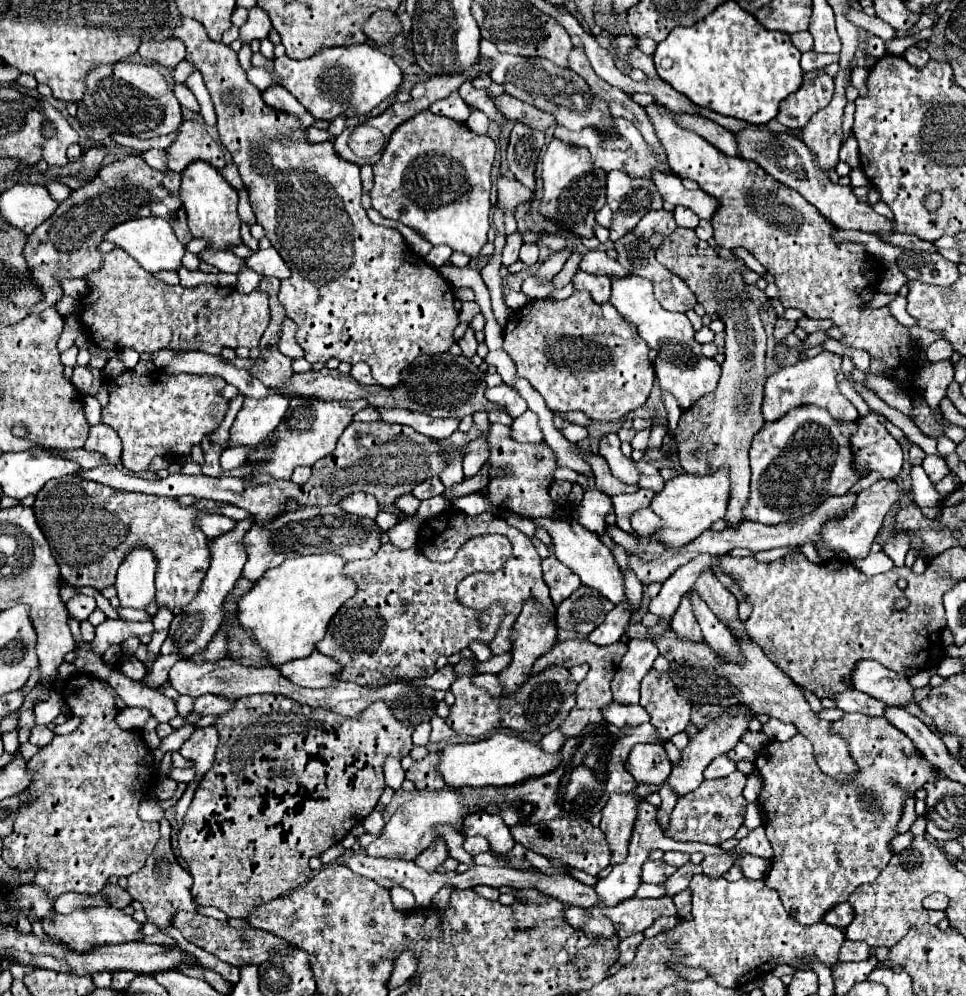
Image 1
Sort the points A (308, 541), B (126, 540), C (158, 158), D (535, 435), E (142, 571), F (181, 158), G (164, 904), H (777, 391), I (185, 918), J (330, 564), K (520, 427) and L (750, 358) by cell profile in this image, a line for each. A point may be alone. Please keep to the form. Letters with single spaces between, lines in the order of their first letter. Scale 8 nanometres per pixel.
A
B
C
D K
E
F
G
H
I
J
L

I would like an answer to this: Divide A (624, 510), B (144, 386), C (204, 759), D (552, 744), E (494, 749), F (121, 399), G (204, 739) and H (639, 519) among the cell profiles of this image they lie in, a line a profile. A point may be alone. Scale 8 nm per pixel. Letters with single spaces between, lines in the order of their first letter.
A
B F
C G
D
E
H

